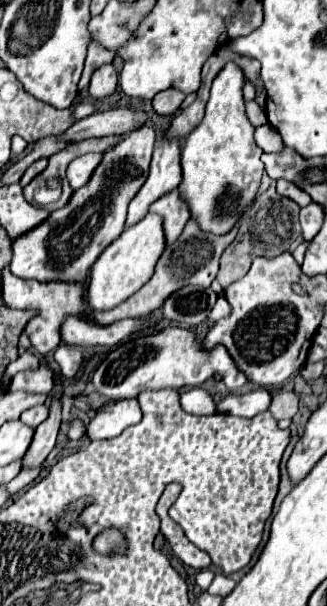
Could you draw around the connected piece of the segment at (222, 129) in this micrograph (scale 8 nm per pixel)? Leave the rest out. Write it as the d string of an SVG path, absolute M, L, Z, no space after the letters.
M235 62L225 64L225 70L221 70L221 74L217 74L217 78L213 80L211 98L207 102L207 110L201 124L191 134L185 136L181 146L181 166L183 166L183 182L179 184L181 198L189 204L191 216L197 218L201 230L211 234L227 234L235 226L245 206L249 206L257 196L259 182L263 176L263 166L261 166L263 150L255 144L253 138L255 128L245 116L243 84L245 84L245 76L241 68Z

